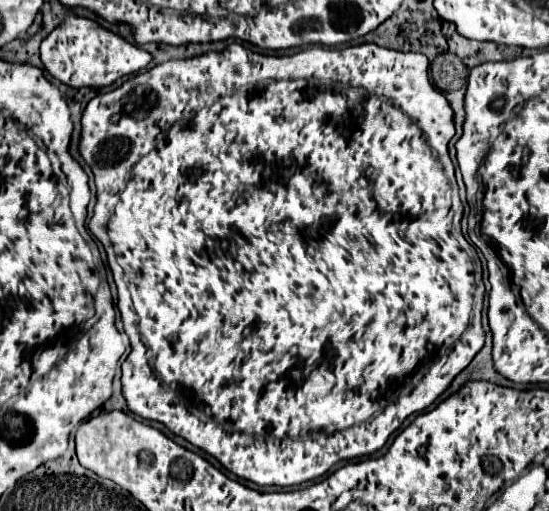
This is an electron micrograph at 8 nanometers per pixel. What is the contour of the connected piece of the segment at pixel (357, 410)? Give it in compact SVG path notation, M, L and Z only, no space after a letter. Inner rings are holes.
M230 44L220 54L208 52L202 56L188 58L188 60L162 62L162 64L150 68L148 72L136 74L134 78L126 80L120 88L98 94L88 102L88 106L82 114L82 134L80 134L80 144L78 144L80 156L92 168L94 184L96 184L96 200L98 200L88 228L102 244L107 254L108 265L118 290L117 307L122 314L124 332L128 334L130 346L132 346L132 352L128 354L126 362L122 364L122 378L120 378L122 396L126 398L128 410L132 414L136 414L144 420L164 424L176 436L182 436L196 448L214 456L228 472L236 474L238 478L250 480L258 486L282 486L284 488L284 486L294 486L294 484L302 484L302 482L320 478L322 474L328 472L328 468L332 468L340 460L360 458L360 456L368 456L368 454L380 450L386 444L388 436L394 430L398 430L400 424L410 414L426 410L450 386L454 376L472 362L472 358L484 346L484 330L480 324L480 312L482 312L485 297L482 264L477 251L468 253L460 246L460 244L466 244L466 246L472 246L472 244L468 244L460 232L462 208L458 206L458 202L454 204L456 180L454 180L454 166L448 156L448 142L454 136L454 112L452 112L448 100L442 94L438 94L438 90L430 84L429 68L430 62L424 54L396 52L396 50L382 48L378 44L358 44L358 46L348 46L343 49L313 46L302 49L296 54L290 54L290 56L264 56L264 54L246 50L240 44Z

